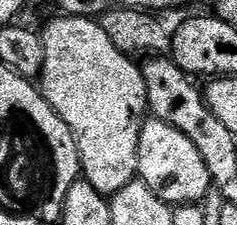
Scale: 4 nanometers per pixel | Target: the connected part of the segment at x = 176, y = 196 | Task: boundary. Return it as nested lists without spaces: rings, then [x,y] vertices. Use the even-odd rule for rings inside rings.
[[[152,117],[146,118],[145,122],[141,124],[139,149],[137,150],[137,174],[140,182],[145,183],[147,189],[151,189],[151,193],[155,193],[155,197],[159,197],[159,201],[170,205],[200,204],[211,190],[207,165],[203,165],[203,157],[200,155],[199,149],[195,149],[195,144],[184,133],[179,133],[179,129],[175,129],[175,125],[167,125],[167,121],[159,121]]]

